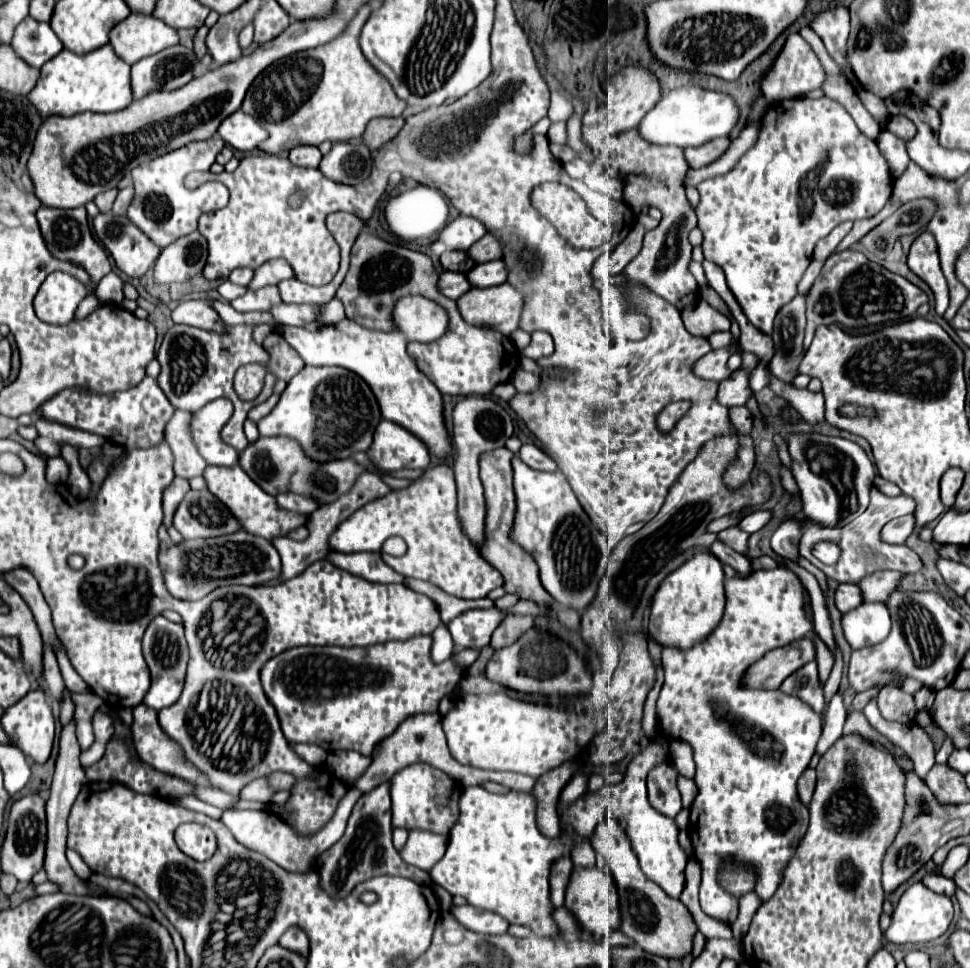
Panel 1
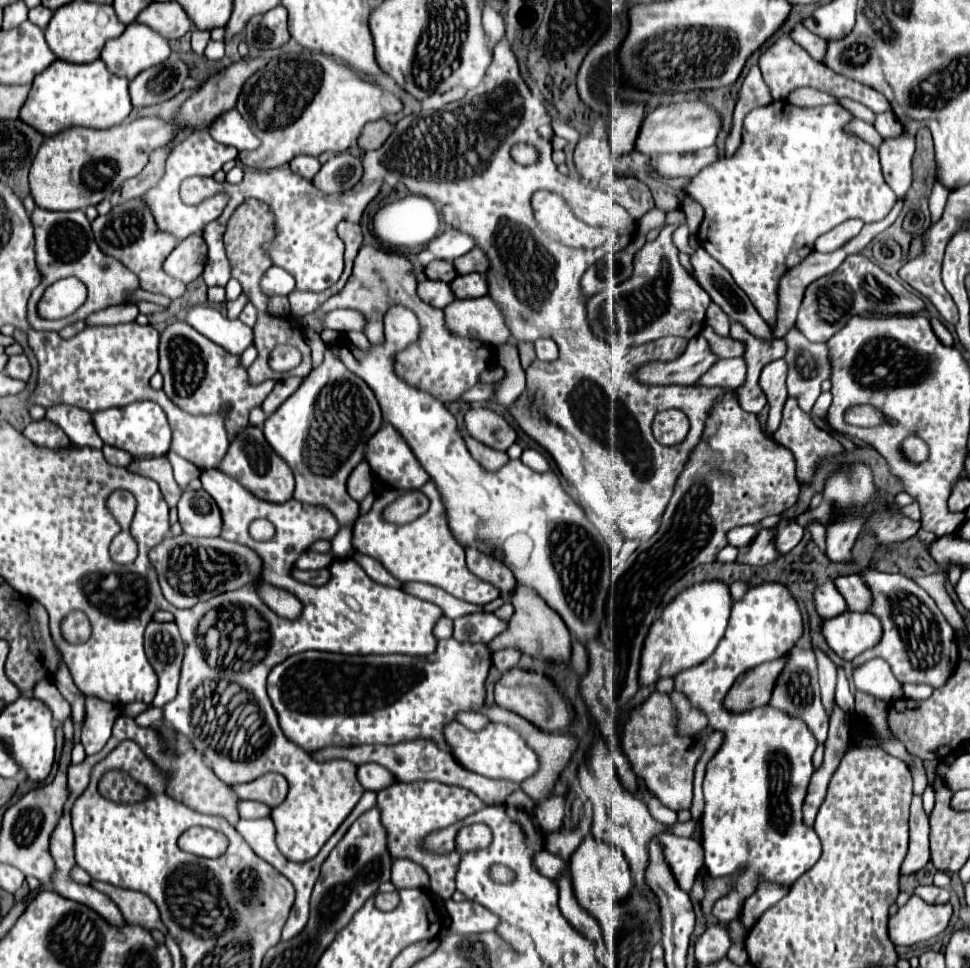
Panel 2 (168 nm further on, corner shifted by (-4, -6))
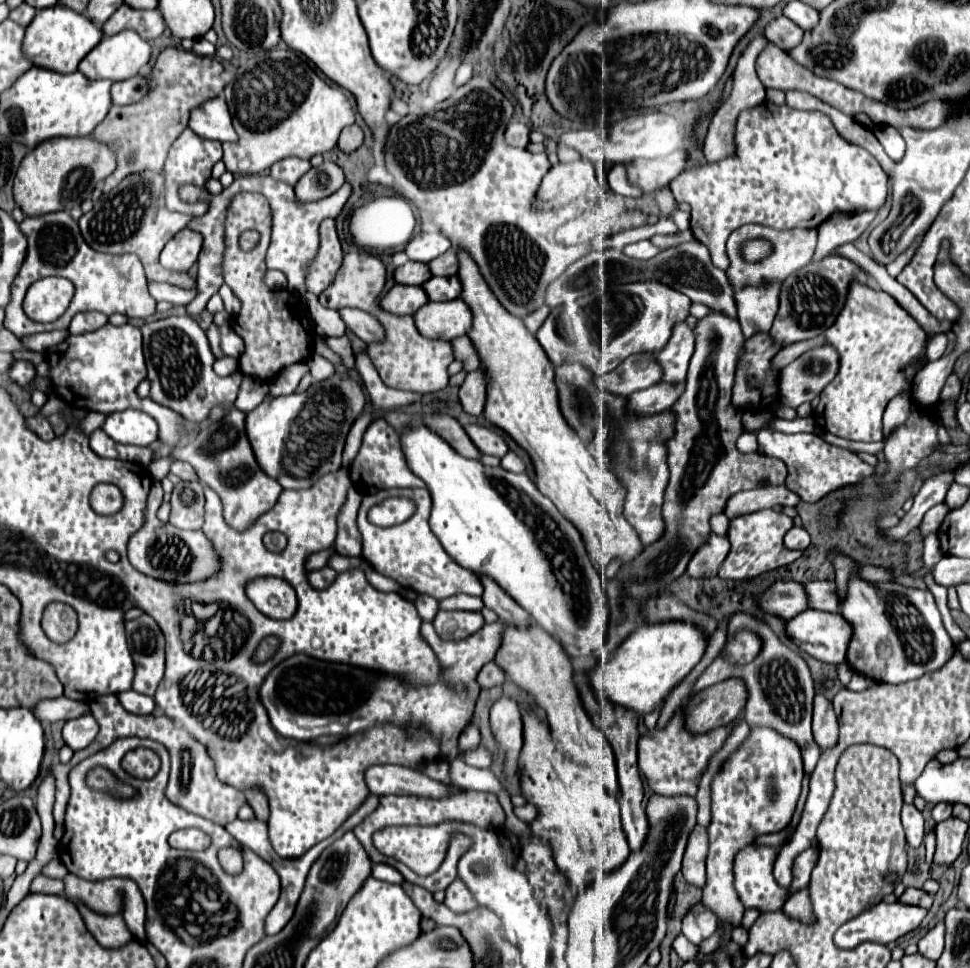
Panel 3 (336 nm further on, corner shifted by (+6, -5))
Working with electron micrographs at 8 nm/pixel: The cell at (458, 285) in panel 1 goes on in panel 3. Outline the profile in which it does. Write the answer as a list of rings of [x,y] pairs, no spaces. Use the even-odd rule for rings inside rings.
[[[394,285],[382,299],[380,307],[394,315],[414,315],[416,309],[428,303],[422,287],[408,287],[408,285]]]

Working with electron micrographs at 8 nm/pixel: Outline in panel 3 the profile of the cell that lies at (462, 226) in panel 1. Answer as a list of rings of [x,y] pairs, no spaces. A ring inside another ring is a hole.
[[[432,231],[432,233],[418,233],[414,235],[404,253],[412,259],[412,261],[420,261],[420,263],[430,263],[432,259],[440,257],[442,253],[446,253],[452,247],[450,239],[446,235],[442,235],[440,231]]]

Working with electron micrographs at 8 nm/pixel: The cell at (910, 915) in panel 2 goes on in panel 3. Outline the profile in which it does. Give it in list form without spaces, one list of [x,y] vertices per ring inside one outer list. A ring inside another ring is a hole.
[[[880,901],[880,903],[872,905],[870,909],[862,911],[860,915],[856,915],[852,921],[844,923],[844,925],[836,931],[836,935],[834,935],[834,945],[840,947],[840,949],[852,949],[852,947],[856,947],[856,945],[860,945],[860,943],[866,943],[866,941],[888,945],[888,943],[896,941],[898,937],[906,935],[908,931],[916,929],[916,927],[922,923],[922,919],[926,917],[926,913],[928,913],[928,911],[922,909],[922,907],[900,905],[898,901],[896,901],[896,903],[884,903],[884,901]]]

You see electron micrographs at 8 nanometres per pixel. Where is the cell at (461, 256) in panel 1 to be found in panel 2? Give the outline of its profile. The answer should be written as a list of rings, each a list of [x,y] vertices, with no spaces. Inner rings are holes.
[[[434,260],[434,262],[430,262],[430,264],[426,266],[426,276],[428,276],[430,280],[452,282],[452,280],[458,276],[458,272],[456,272],[456,268],[454,268],[452,262],[448,262],[448,260]]]

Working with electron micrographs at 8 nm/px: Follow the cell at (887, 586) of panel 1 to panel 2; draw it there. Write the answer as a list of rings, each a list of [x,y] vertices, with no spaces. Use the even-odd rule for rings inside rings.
[[[850,574],[850,576],[838,576],[834,580],[838,590],[842,590],[846,604],[850,606],[852,612],[866,612],[872,606],[872,590],[864,582],[860,574]]]

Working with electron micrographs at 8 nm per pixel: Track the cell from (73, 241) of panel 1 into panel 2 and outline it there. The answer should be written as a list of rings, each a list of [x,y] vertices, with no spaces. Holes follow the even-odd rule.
[[[36,208],[32,212],[32,224],[34,224],[34,232],[36,232],[36,262],[38,268],[42,270],[42,286],[38,286],[28,302],[28,322],[34,330],[62,330],[66,324],[72,324],[80,318],[86,318],[92,312],[98,312],[102,308],[114,306],[114,304],[122,304],[124,292],[138,288],[138,278],[134,274],[130,274],[130,270],[126,270],[126,266],[122,264],[106,264],[108,256],[98,248],[98,244],[92,238],[92,228],[90,228],[90,220],[86,218],[84,212],[74,210],[74,212],[50,212],[50,210],[42,210]],[[66,276],[76,276],[78,280],[82,280],[88,288],[88,298],[86,302],[70,316],[66,318],[58,318],[58,320],[46,320],[38,314],[38,302],[44,294],[44,290],[48,286],[52,286],[56,280],[66,278]]]

